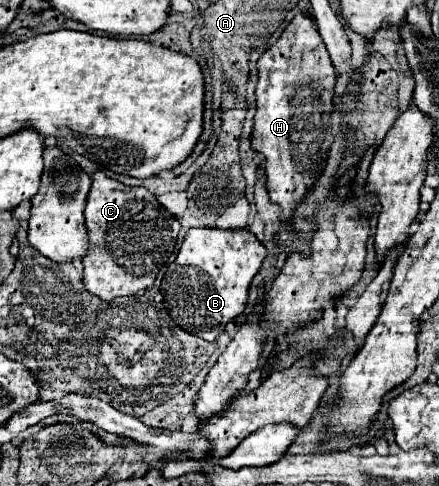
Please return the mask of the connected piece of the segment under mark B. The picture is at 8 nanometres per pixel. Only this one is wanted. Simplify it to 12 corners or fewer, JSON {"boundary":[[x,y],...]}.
{"boundary":[[190,229],[162,279],[184,331],[216,341],[248,305],[266,247]]}

